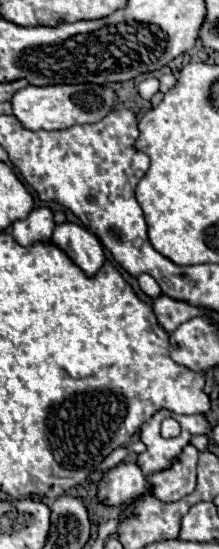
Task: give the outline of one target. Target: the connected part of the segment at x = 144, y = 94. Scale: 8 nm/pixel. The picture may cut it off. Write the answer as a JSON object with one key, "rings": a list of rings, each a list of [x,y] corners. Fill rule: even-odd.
{"rings":[[[147,78],[147,80],[143,80],[143,82],[139,84],[139,94],[141,94],[141,98],[145,98],[145,100],[149,100],[157,90],[159,90],[159,80],[157,80],[157,78]]]}

